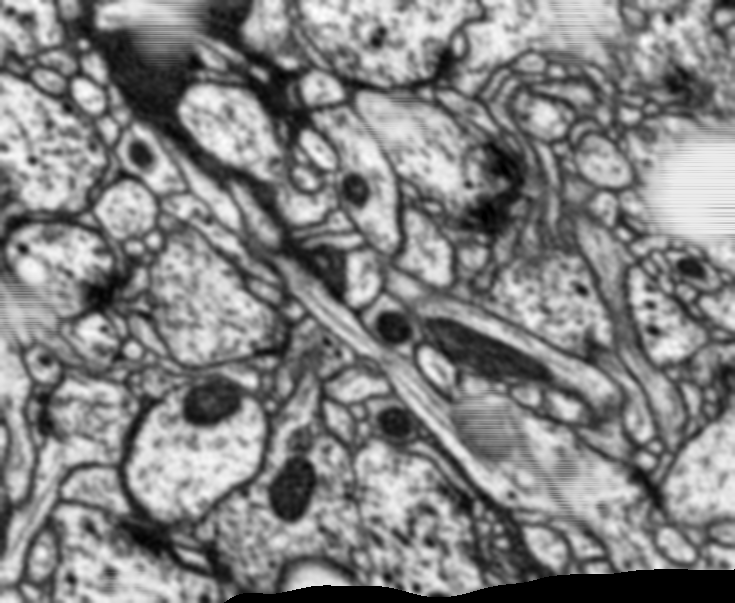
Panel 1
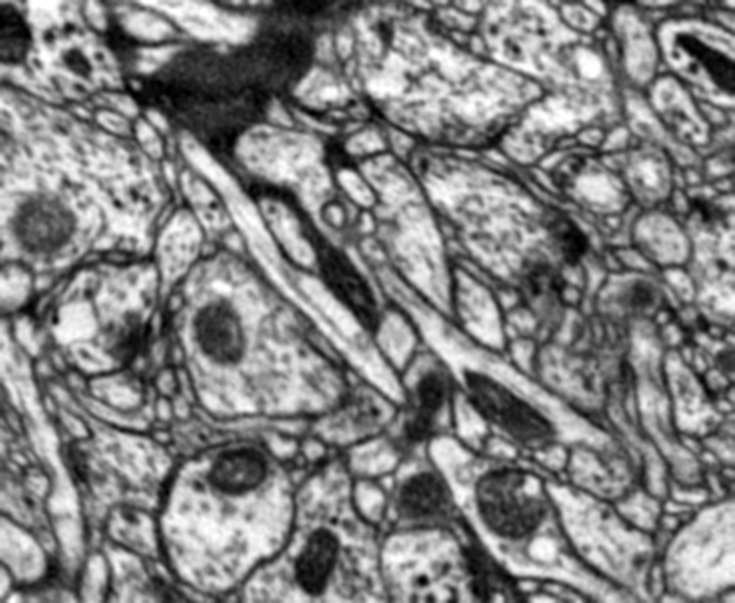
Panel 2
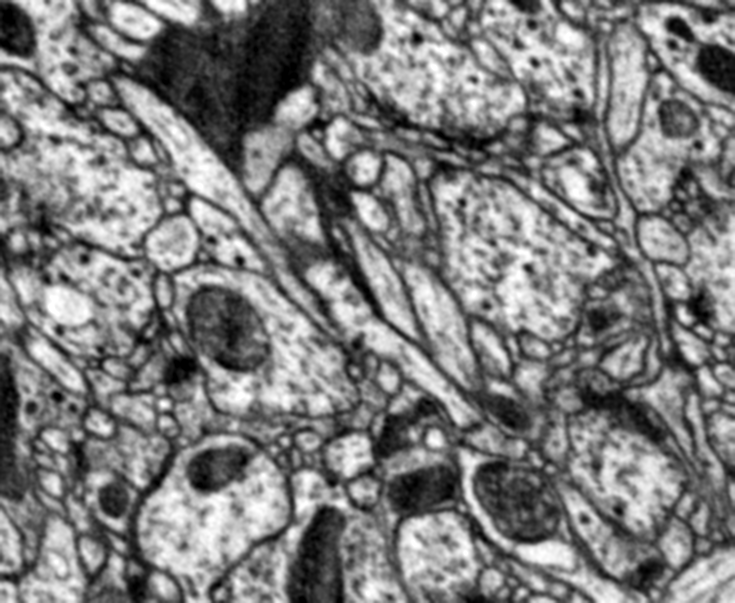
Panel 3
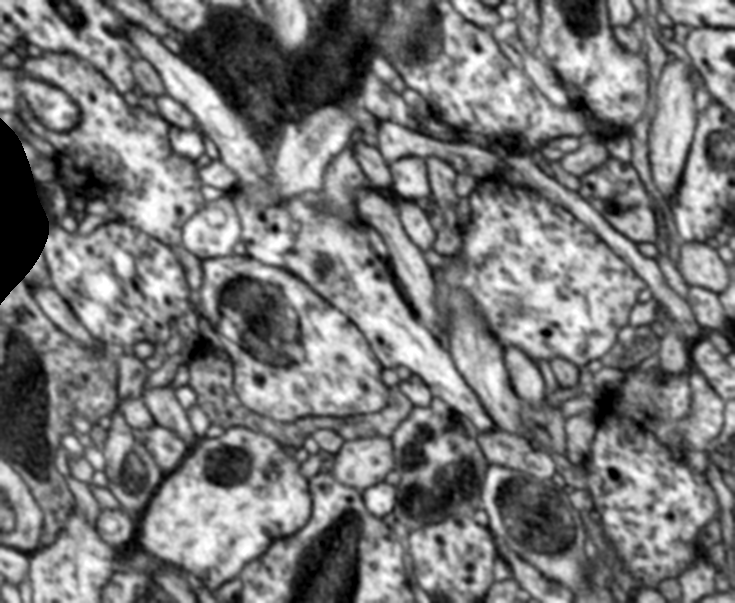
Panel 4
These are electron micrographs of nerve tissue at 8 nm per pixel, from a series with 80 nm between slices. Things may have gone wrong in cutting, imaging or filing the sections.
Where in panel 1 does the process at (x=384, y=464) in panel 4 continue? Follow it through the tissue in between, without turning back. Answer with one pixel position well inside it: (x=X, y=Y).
(x=356, y=384)

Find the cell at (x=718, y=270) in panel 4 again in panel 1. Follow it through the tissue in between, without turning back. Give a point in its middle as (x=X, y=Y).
(x=597, y=159)

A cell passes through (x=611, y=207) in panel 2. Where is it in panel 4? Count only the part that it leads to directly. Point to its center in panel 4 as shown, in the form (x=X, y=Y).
(x=615, y=190)

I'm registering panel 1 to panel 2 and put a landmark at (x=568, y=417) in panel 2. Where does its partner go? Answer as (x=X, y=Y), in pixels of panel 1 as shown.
(x=538, y=349)

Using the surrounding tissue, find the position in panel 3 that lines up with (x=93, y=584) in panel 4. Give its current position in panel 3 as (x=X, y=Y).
(x=81, y=602)

